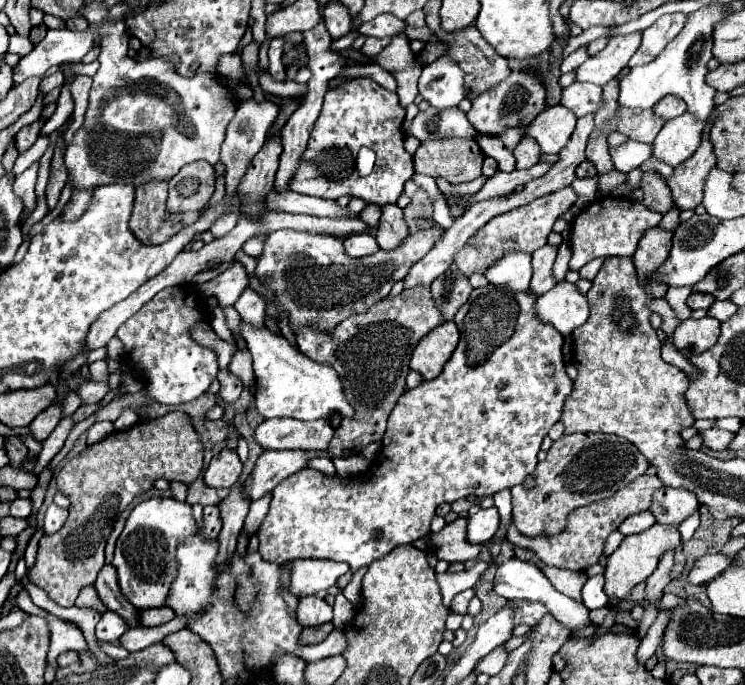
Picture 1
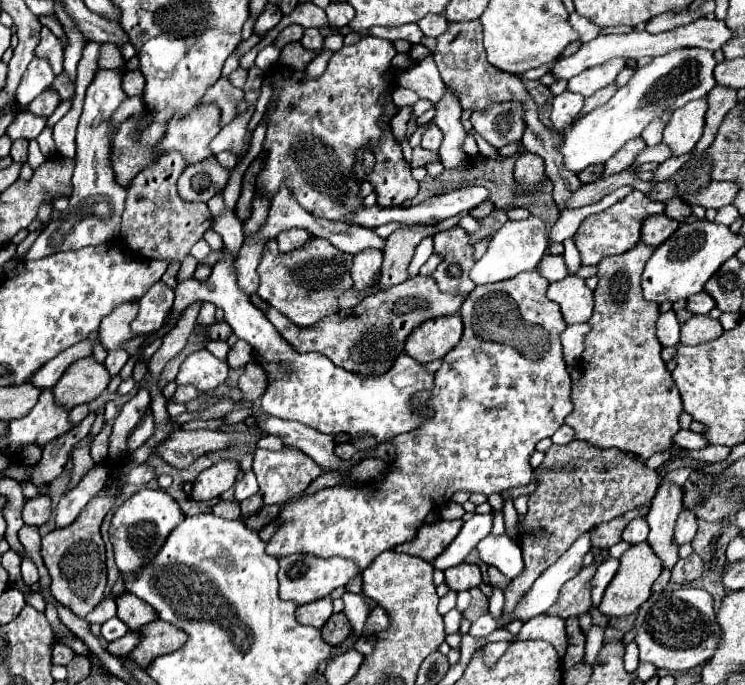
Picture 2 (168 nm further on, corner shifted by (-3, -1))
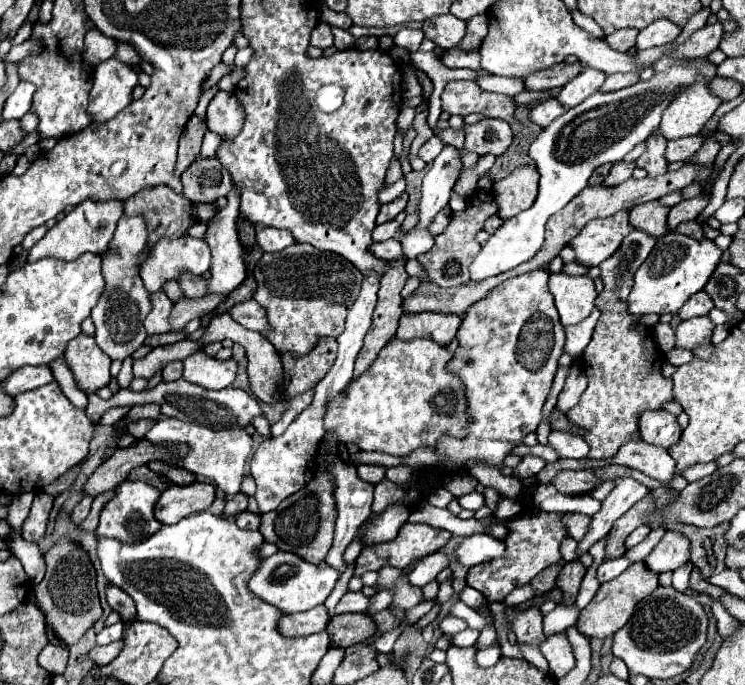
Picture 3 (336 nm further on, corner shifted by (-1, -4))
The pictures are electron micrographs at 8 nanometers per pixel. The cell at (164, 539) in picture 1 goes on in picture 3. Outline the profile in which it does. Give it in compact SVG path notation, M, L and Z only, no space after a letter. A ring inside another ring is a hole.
M123 481L117 487L117 495L101 511L97 535L109 537L109 539L115 539L115 541L121 541L121 543L145 541L147 537L151 537L153 533L157 533L163 527L163 523L155 519L155 503L159 501L159 497L161 497L161 493L149 483Z

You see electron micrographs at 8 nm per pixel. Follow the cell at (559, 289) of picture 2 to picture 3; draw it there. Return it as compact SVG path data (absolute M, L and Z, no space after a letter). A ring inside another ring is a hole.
M551 273L549 291L555 297L555 307L565 327L583 321L595 307L593 301L597 291L593 287L593 279L587 275L571 277L563 273Z

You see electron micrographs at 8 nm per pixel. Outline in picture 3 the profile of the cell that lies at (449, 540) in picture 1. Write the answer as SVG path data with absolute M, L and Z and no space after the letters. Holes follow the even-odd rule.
M405 523L393 541L361 551L355 561L355 575L359 577L365 571L379 571L385 565L403 569L429 553L439 551L449 539L451 533L445 529L435 529L423 523Z

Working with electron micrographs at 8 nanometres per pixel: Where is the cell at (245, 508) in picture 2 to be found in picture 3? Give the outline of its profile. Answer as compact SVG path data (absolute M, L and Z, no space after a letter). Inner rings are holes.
M239 513L235 517L235 523L241 527L241 529L259 529L259 521L261 521L261 515L259 513Z

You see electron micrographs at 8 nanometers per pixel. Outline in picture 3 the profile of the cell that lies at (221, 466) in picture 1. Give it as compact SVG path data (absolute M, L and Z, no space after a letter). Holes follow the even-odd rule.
M195 481L187 487L171 485L161 493L155 505L155 517L165 525L173 525L191 513L205 511L213 501L215 501L215 487L211 483Z

